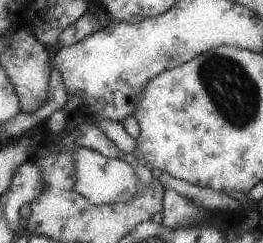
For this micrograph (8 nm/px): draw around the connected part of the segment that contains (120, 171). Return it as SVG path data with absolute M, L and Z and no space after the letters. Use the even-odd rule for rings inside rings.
M85 147L74 149L74 169L76 178L74 191L81 193L90 205L124 204L139 191L139 182L130 164L125 161L117 161L116 158L108 158Z

